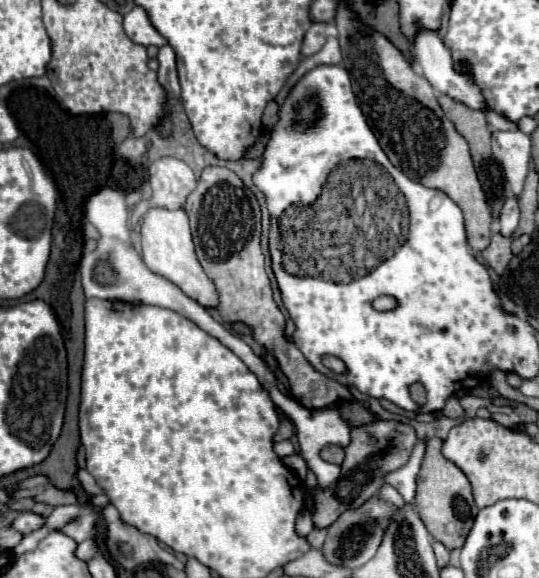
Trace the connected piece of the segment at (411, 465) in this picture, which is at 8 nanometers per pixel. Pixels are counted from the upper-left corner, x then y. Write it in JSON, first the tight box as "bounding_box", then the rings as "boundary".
{"bounding_box":[386,440,426,502],"boundary":[[[420,440],[414,450],[412,450],[412,456],[408,460],[406,466],[386,474],[386,484],[394,486],[402,498],[406,502],[412,502],[414,500],[414,492],[416,492],[416,476],[418,476],[418,470],[420,470],[420,464],[422,464],[422,458],[424,458],[424,450],[426,450],[426,440]]]}

